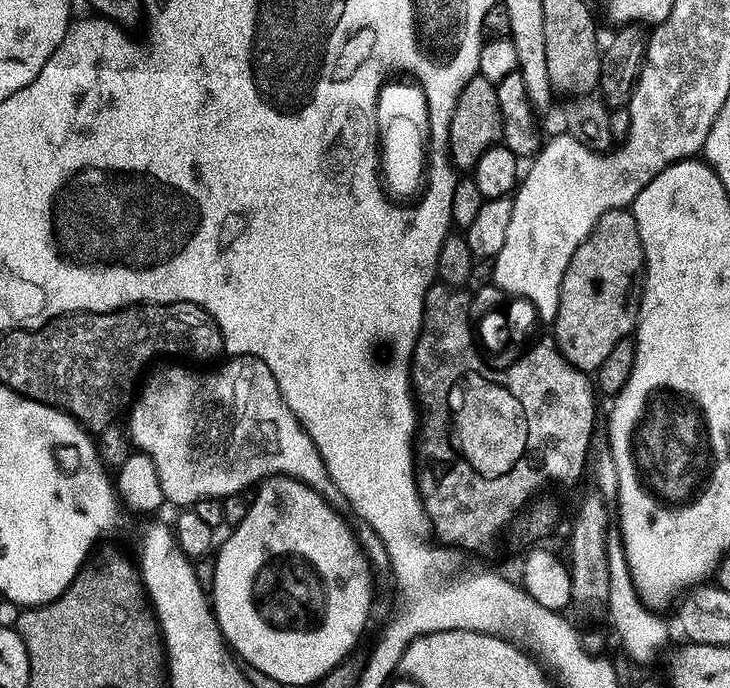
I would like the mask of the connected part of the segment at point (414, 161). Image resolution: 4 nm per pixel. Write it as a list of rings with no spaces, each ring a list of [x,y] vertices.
[[[399,69],[380,76],[378,98],[373,103],[373,145],[378,166],[376,184],[382,186],[382,196],[394,196],[392,206],[398,202],[406,206],[416,206],[414,194],[428,198],[432,192],[432,156],[436,149],[436,130],[428,126],[428,112],[424,106],[433,106],[434,94],[429,78],[414,80]]]

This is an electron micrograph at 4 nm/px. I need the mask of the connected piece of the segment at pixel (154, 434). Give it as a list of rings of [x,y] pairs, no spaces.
[[[237,356],[225,361],[221,368],[205,376],[195,376],[184,368],[158,369],[148,381],[143,381],[144,389],[142,384],[127,413],[128,439],[135,451],[145,452],[154,462],[165,501],[169,505],[192,506],[207,496],[223,498],[244,492],[251,484],[253,487],[261,480],[278,475],[301,480],[325,500],[335,501],[338,493],[328,477],[326,462],[322,462],[318,446],[314,446],[310,434],[282,398],[282,390],[278,390],[278,382],[274,374],[270,374],[270,366],[253,356]]]

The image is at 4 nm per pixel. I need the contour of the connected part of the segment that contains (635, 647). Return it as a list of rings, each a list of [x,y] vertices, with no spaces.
[[[609,526],[606,530],[606,566],[610,566],[610,598],[607,619],[612,620],[612,628],[620,635],[620,644],[628,651],[628,656],[636,664],[644,664],[656,656],[656,651],[668,640],[668,628],[659,611],[645,604],[638,594],[628,569],[628,559],[624,553],[624,541],[619,527]]]

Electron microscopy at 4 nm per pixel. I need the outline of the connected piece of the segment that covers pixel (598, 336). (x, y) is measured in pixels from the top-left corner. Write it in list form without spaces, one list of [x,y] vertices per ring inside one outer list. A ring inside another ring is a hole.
[[[627,207],[602,214],[574,251],[562,278],[557,316],[550,329],[560,353],[580,372],[595,373],[615,344],[635,333],[645,267],[638,222]]]

